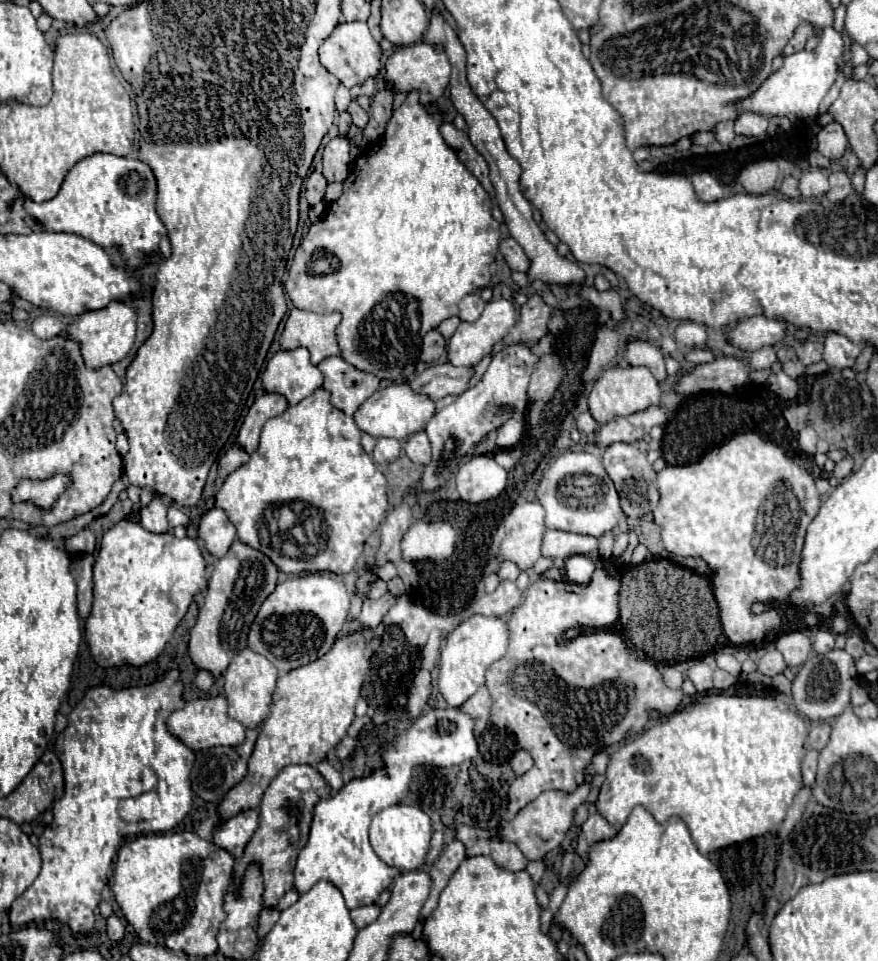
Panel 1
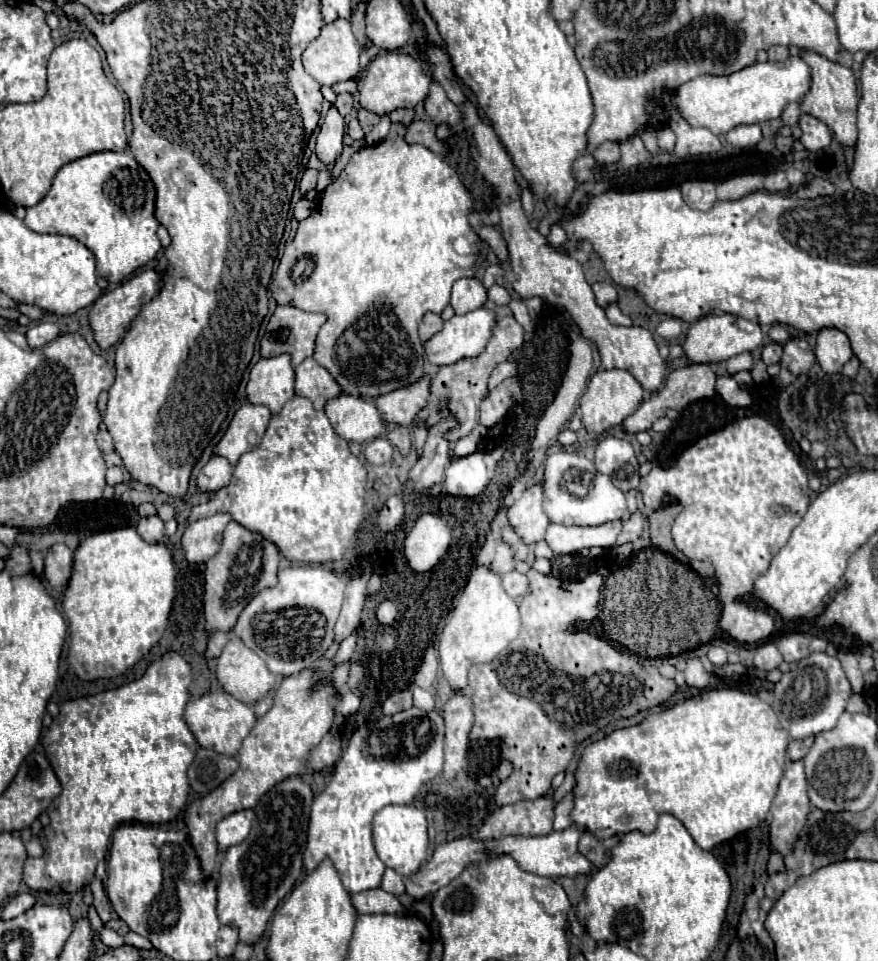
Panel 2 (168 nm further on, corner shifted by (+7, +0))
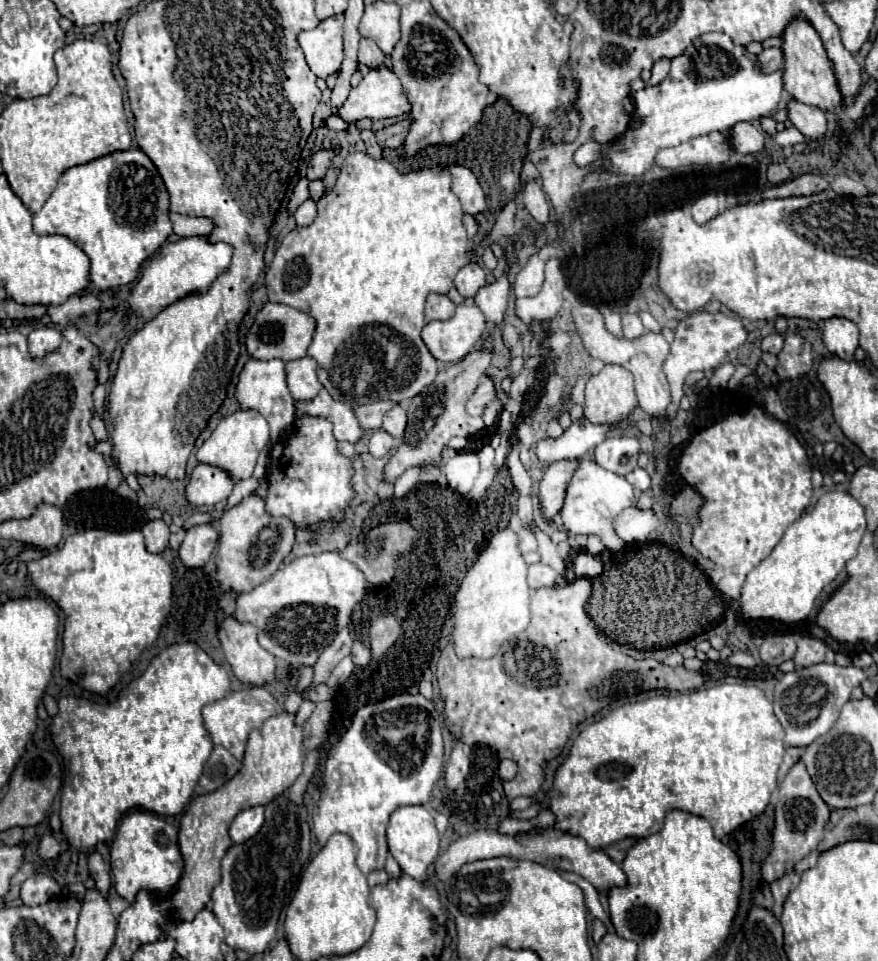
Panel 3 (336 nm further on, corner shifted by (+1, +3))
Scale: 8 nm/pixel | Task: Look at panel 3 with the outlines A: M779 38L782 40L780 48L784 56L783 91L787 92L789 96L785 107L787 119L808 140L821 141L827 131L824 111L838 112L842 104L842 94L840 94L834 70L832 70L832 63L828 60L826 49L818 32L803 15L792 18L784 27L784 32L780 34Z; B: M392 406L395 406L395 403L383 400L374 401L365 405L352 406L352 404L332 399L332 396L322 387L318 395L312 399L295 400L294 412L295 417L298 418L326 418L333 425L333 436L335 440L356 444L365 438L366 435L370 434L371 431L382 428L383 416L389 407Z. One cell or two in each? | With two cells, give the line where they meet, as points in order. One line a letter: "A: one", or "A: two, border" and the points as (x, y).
A: two, border (789, 98), (795, 98), (804, 103), (815, 105), (823, 111)
B: two, border (354, 406), (353, 414), (359, 427), (366, 434)

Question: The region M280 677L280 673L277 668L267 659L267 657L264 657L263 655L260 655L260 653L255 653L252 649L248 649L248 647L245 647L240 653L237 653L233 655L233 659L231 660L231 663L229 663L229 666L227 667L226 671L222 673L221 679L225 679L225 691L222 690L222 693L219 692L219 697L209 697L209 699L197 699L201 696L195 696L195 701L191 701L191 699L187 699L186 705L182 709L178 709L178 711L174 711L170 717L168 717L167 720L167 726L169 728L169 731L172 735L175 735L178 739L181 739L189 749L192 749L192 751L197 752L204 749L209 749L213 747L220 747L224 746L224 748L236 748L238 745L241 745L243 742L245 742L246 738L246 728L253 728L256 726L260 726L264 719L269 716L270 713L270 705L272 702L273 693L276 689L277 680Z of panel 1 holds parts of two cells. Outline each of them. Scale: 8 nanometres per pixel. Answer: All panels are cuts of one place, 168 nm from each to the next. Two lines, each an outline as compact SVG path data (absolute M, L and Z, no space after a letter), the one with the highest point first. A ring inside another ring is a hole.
M245 647L240 653L233 655L233 659L221 679L225 679L223 696L228 702L229 717L241 722L245 728L260 726L269 716L273 693L276 689L280 673L277 668L263 655L255 653Z
M219 692L219 697L209 697L209 699L197 699L201 696L195 696L195 701L187 699L186 705L178 711L174 711L167 720L167 726L172 735L175 735L178 739L181 739L189 749L197 752L204 749L209 749L213 747L224 746L224 748L236 748L245 742L246 738L246 728L241 724L241 722L229 717L228 714L228 702L223 696L223 693Z

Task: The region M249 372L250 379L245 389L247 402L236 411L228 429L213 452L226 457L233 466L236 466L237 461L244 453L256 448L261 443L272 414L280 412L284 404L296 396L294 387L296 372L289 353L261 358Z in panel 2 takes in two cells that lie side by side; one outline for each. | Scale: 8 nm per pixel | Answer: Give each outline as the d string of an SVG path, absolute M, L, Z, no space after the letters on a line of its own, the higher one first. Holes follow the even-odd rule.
M289 353L261 358L249 372L247 402L264 405L275 414L296 396L296 372Z
M245 402L228 425L228 429L214 448L214 454L226 457L236 466L240 457L261 443L272 412L264 405Z

